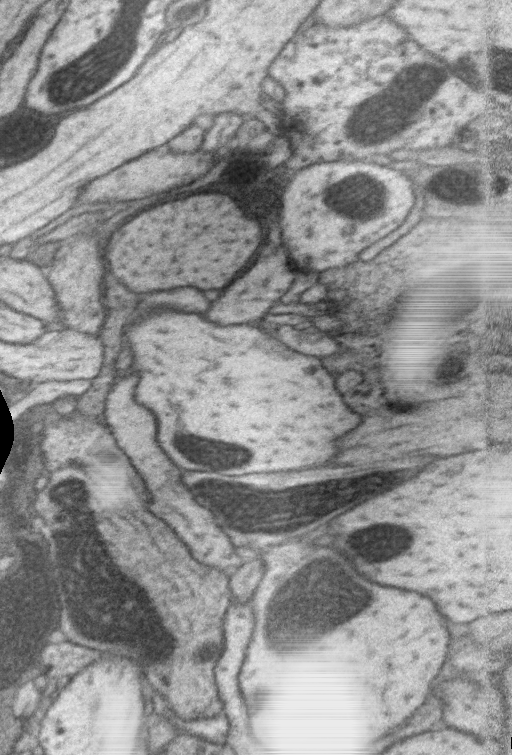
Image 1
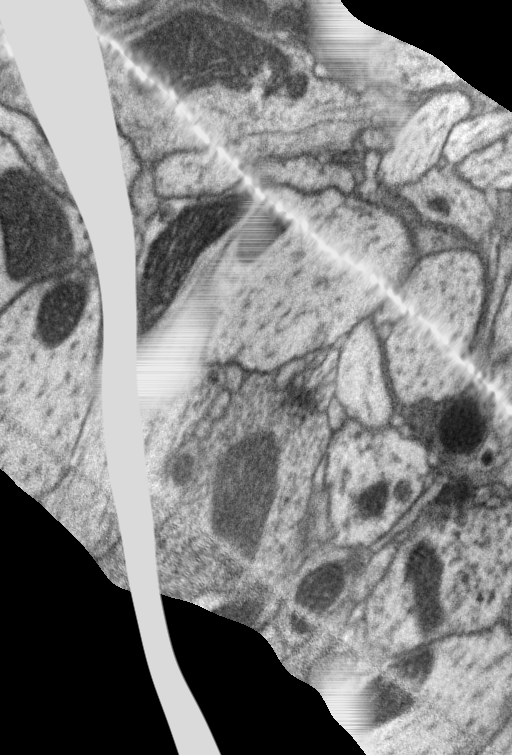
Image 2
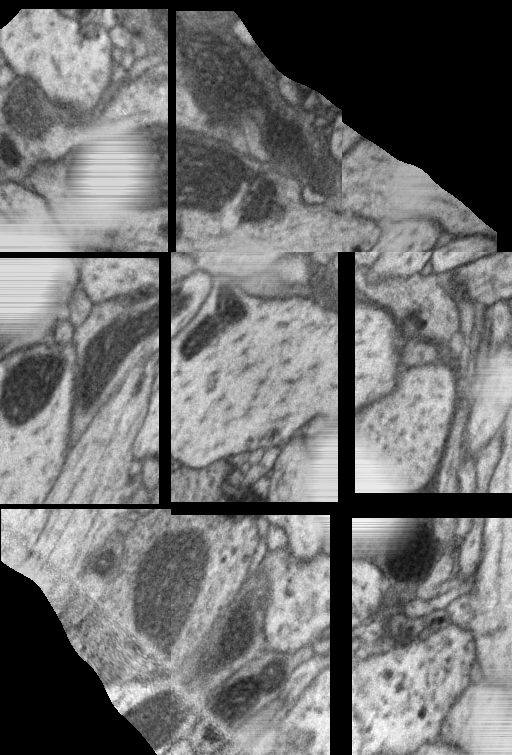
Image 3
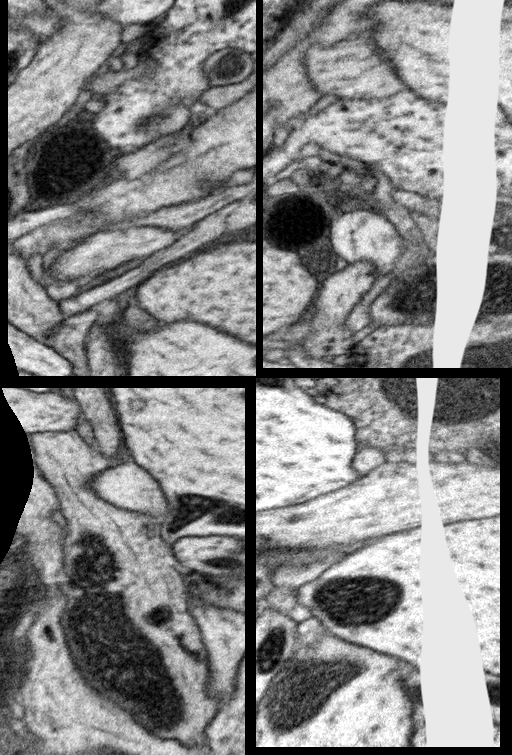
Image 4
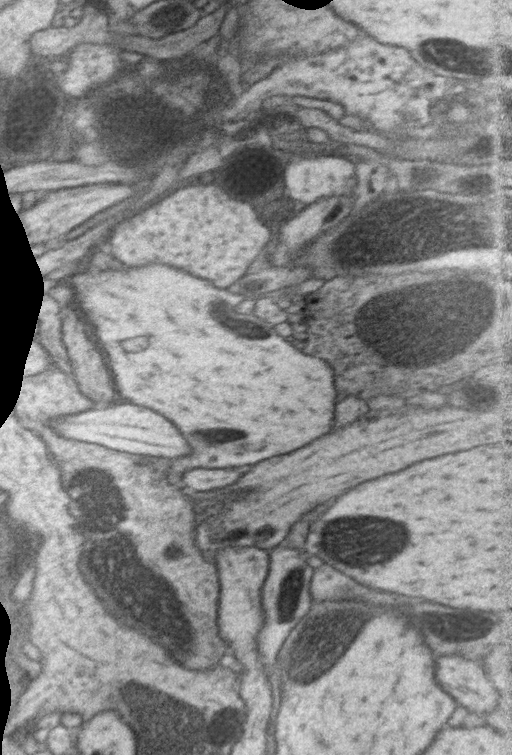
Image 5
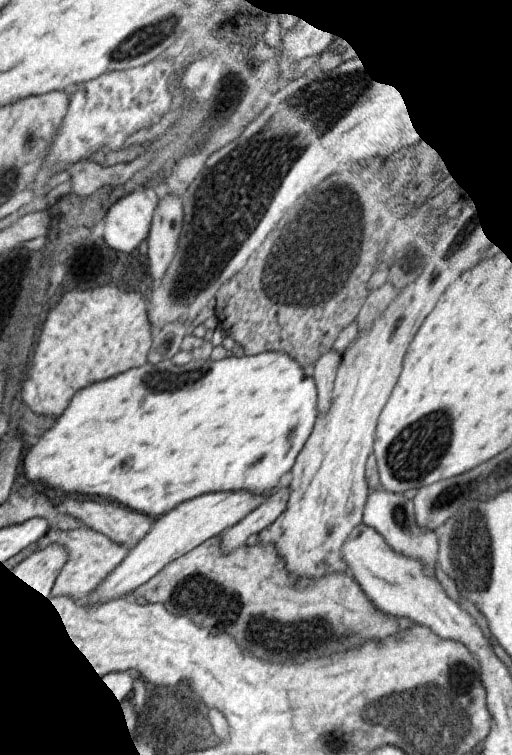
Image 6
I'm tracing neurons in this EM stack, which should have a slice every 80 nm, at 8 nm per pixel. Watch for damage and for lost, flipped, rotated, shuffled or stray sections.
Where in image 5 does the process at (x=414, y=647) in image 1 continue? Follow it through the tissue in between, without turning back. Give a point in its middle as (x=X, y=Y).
(x=361, y=701)

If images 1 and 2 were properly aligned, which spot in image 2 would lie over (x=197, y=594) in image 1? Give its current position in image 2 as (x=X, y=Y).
(x=164, y=134)

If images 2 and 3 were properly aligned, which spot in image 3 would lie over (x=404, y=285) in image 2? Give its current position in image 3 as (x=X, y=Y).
(x=374, y=394)

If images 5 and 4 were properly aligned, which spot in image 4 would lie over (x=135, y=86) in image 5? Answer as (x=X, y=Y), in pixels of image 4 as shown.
(x=185, y=137)

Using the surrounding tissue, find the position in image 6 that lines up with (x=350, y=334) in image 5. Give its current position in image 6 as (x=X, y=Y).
(x=269, y=307)

